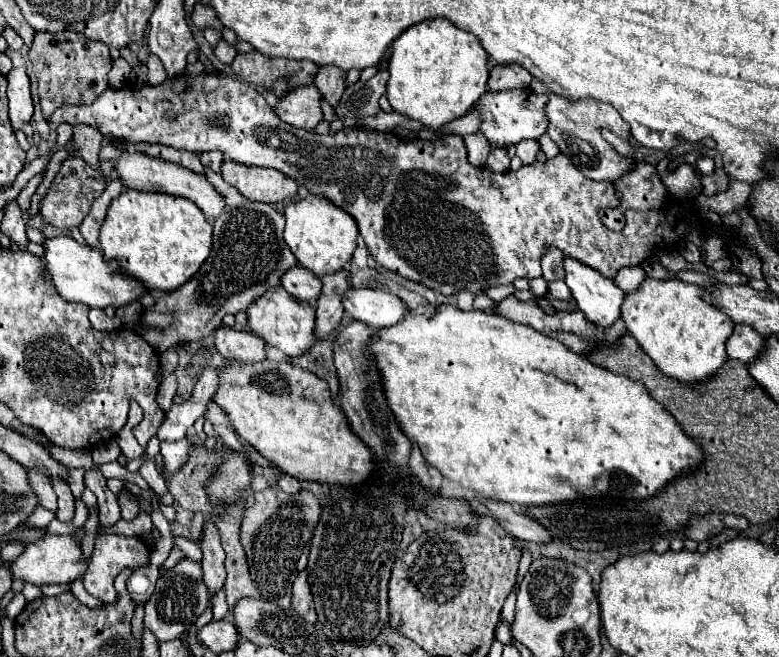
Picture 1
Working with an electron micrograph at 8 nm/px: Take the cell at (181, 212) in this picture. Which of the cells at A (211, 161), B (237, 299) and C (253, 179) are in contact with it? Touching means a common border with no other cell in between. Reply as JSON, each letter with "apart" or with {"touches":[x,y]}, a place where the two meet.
{"A":"apart","B":{"touches":[200,265]},"C":"apart"}

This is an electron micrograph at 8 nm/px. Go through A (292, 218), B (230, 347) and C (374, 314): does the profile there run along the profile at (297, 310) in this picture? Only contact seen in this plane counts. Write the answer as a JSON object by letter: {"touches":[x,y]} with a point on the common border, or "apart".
{"A":"apart","B":{"touches":[257,334]},"C":"apart"}

